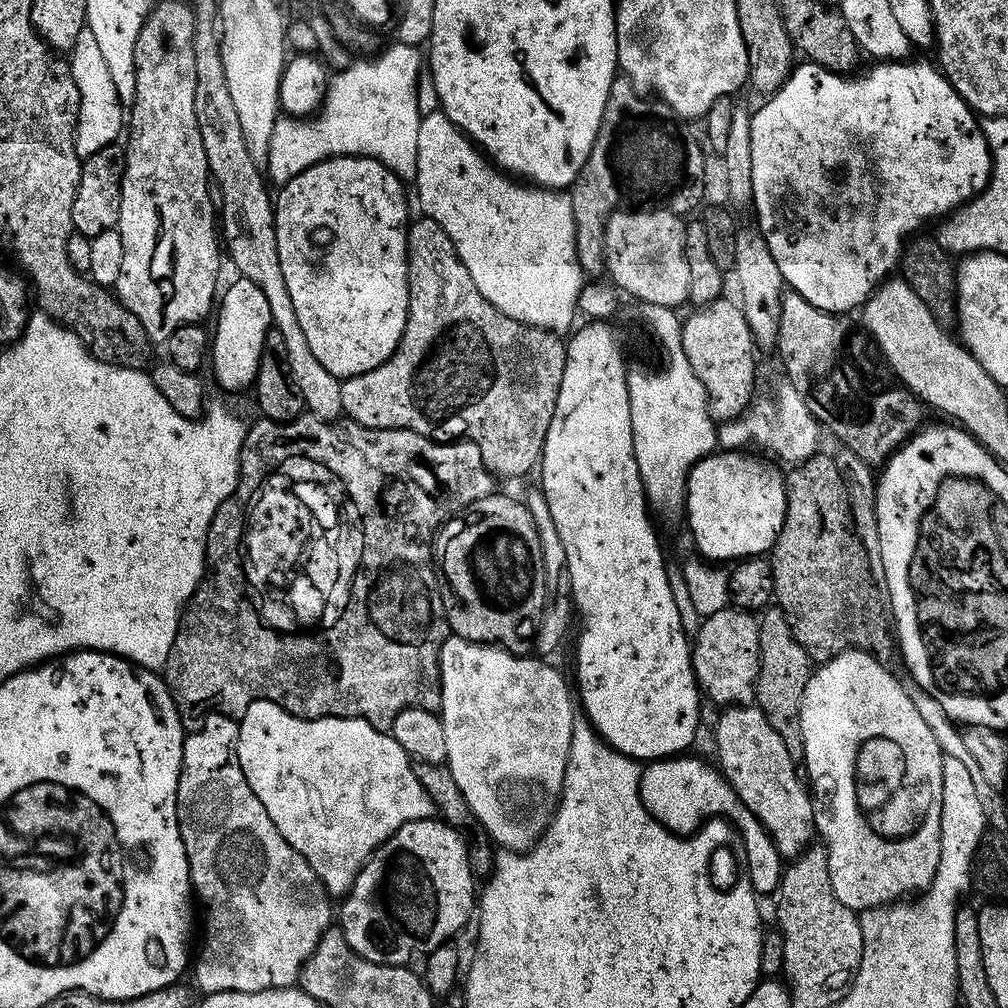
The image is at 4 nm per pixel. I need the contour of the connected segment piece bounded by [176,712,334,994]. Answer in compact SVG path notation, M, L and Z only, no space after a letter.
M213 712L203 717L201 726L197 732L189 731L184 737L184 749L182 750L182 766L180 767L180 777L178 778L178 794L176 795L176 817L178 818L178 826L182 834L182 842L186 850L186 858L188 859L188 869L192 875L192 886L195 895L200 896L200 900L205 904L204 908L204 949L200 952L200 957L195 957L194 968L196 964L196 984L195 987L201 988L201 993L209 994L218 991L260 991L270 990L271 988L291 988L299 981L302 966L310 958L310 954L318 946L318 942L322 938L322 934L330 927L334 920L334 904L330 899L328 892L324 888L324 883L318 878L318 874L314 874L314 870L310 866L310 862L306 862L306 858L302 858L302 854L298 854L298 850L294 850L294 846L290 846L290 842L286 842L286 838L282 838L282 834L278 830L278 826L274 826L274 822L270 822L270 814L266 814L266 806L262 806L262 802L258 802L258 794L254 794L254 790L250 790L250 786L246 782L246 774L242 774L242 766L238 762L238 754L236 753L236 743L238 742L238 734L240 733L240 725L233 717L223 716L221 712Z

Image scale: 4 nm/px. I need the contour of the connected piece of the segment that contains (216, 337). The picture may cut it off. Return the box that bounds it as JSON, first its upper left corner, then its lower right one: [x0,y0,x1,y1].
[210,278,272,392]

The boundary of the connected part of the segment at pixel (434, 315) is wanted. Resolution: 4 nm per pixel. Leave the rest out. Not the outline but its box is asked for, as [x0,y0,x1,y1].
[341,214,568,477]

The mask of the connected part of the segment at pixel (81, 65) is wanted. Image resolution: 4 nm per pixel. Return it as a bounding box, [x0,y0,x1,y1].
[70,26,126,158]

